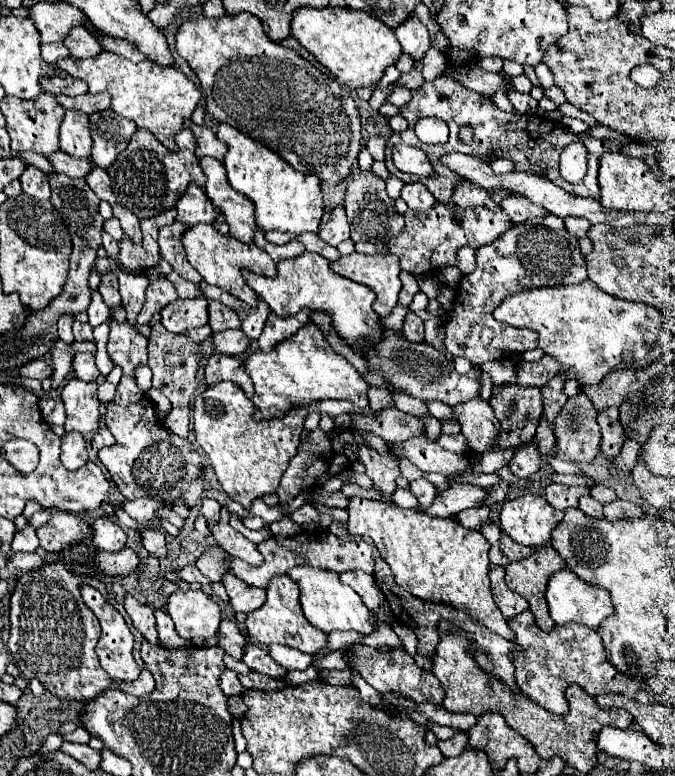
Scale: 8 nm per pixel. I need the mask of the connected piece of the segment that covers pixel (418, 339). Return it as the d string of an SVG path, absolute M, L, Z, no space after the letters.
M408 311L406 319L404 319L404 335L412 343L422 343L424 341L424 321L412 311Z

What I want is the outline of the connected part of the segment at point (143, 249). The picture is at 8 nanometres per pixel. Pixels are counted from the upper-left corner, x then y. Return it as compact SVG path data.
M173 207L164 213L160 213L152 219L142 221L142 235L144 243L134 245L128 237L120 241L120 263L128 269L136 271L146 271L154 265L158 265L160 255L158 255L158 231L160 227L171 225L176 220L177 211Z

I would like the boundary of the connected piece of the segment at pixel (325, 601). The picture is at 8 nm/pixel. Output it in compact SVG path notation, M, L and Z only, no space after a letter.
M308 565L294 567L288 571L288 575L300 585L300 603L306 619L318 627L324 633L330 631L356 631L362 635L370 635L376 631L376 621L370 617L368 607L362 603L362 599L346 585L340 583L338 575L332 571L320 571Z

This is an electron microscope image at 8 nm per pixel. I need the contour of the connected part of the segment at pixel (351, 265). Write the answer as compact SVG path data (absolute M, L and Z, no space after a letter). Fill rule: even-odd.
M354 251L348 257L340 257L330 267L334 273L370 287L376 293L374 311L380 317L386 317L396 307L402 287L398 277L400 263L396 255L360 255Z

